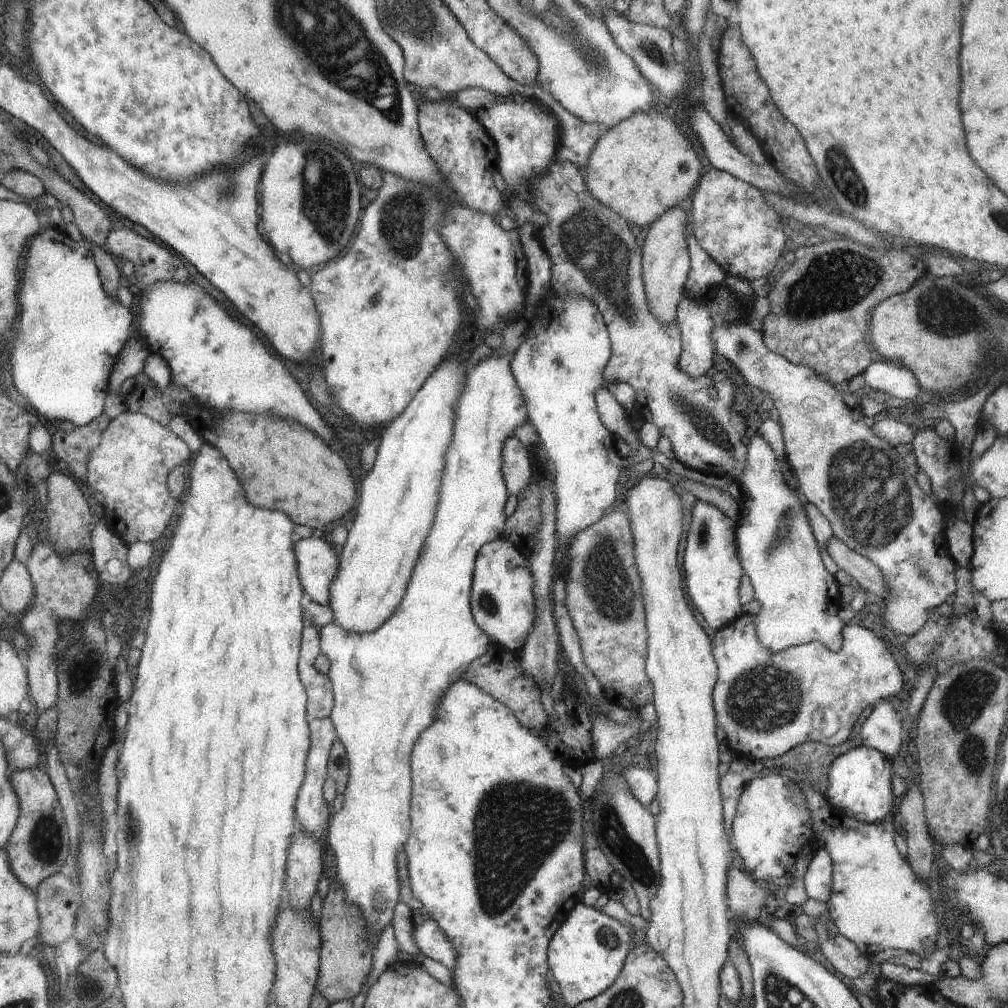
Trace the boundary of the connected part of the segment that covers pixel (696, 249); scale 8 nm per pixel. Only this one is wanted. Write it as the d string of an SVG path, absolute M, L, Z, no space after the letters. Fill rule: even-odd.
M687 234L686 242L689 248L691 267L685 282L684 294L690 299L698 297L700 303L706 303L713 299L721 282L724 282L726 274L698 244L693 234Z

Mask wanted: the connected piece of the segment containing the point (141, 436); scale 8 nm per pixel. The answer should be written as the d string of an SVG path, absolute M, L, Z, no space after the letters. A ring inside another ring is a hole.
M126 410L109 422L102 433L99 445L91 452L85 481L104 497L102 506L106 516L111 521L114 532L122 537L126 544L138 540L154 542L166 530L177 503L169 491L167 480L170 471L184 464L191 454L186 442L149 416Z

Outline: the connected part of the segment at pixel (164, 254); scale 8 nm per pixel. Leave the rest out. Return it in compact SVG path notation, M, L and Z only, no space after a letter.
M118 228L108 231L104 248L112 254L112 256L127 258L129 266L132 268L134 274L138 276L137 286L141 292L148 285L157 283L158 281L184 281L188 278L188 272L186 272L184 264L182 264L176 256L168 252L166 248L155 244L152 240L142 237L132 230Z

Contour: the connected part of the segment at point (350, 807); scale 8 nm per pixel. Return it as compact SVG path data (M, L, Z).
M513 354L504 356L502 358L491 358L484 360L471 371L465 372L466 388L462 394L462 400L458 402L458 416L454 421L453 439L446 453L446 468L444 471L444 478L442 478L442 486L440 486L439 501L437 511L434 517L434 524L431 531L428 533L424 544L422 545L421 554L415 564L410 582L406 587L406 592L402 602L394 611L394 614L373 633L365 635L356 635L355 633L346 633L335 624L328 623L325 627L318 629L320 652L329 661L328 676L330 677L333 693L334 704L330 714L332 724L337 732L337 740L340 741L346 749L346 754L349 760L349 779L346 790L343 792L344 805L342 810L338 813L332 812L329 818L329 827L325 836L327 846L334 850L336 855L336 870L337 876L335 880L340 884L345 892L344 896L349 903L355 904L362 913L362 916L367 922L367 931L371 939L378 937L383 933L383 928L390 923L393 917L393 908L399 902L399 878L398 870L396 870L396 850L398 846L402 846L406 842L408 836L408 828L410 828L410 820L408 820L408 810L410 810L410 784L412 784L412 776L410 776L410 752L414 746L415 740L434 722L435 710L437 702L441 694L452 684L456 679L461 678L462 671L468 668L474 660L478 657L484 656L488 652L488 645L491 638L476 624L470 610L470 597L473 570L475 567L475 560L478 551L484 544L492 542L493 540L502 539L503 528L507 516L505 515L505 504L508 500L508 493L506 490L506 483L503 479L501 466L503 460L501 452L503 444L506 439L514 436L521 424L526 422L527 408L522 398L519 386L516 384L515 378L512 376L509 362Z

